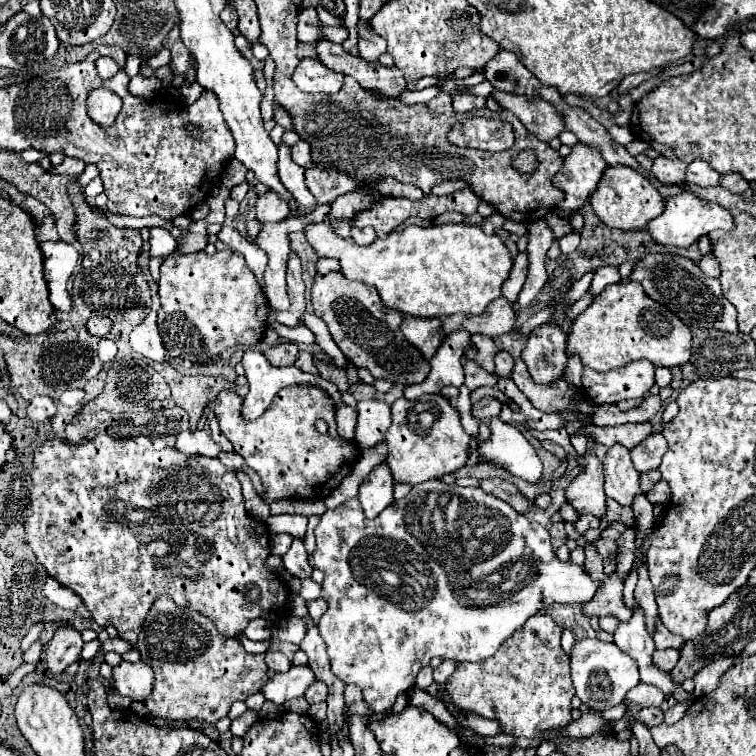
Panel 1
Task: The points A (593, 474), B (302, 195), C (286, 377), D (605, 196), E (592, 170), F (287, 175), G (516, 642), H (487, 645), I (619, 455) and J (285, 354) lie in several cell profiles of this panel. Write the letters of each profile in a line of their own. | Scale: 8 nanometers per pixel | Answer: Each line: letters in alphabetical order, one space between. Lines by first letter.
A
B F
C
D
E
G
H
I
J

